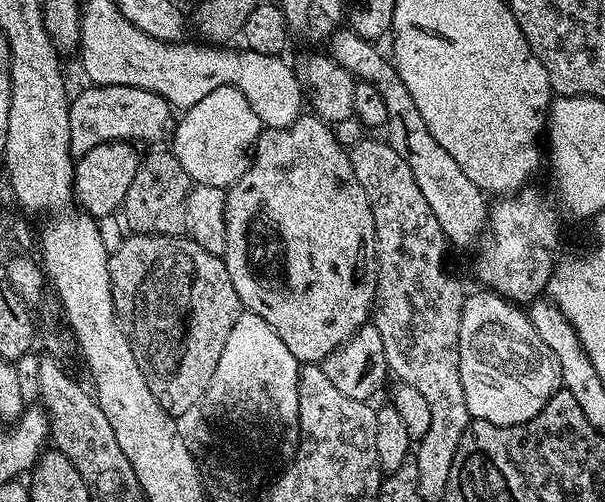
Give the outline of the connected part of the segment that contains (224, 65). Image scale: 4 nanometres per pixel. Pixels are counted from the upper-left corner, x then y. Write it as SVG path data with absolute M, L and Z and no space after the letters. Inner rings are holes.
M125 17L116 21L114 25L120 27L118 41L110 41L106 37L98 39L96 49L88 41L88 61L81 62L82 71L95 85L104 86L132 86L135 89L154 91L155 94L166 98L168 104L175 110L183 111L189 109L199 100L204 99L218 87L233 86L242 91L246 101L250 103L254 113L258 115L260 123L265 128L281 129L290 126L297 120L304 108L304 89L293 66L284 62L279 56L261 55L249 49L232 51L230 47L219 47L204 43L190 43L190 41L173 42L154 39L134 27Z

